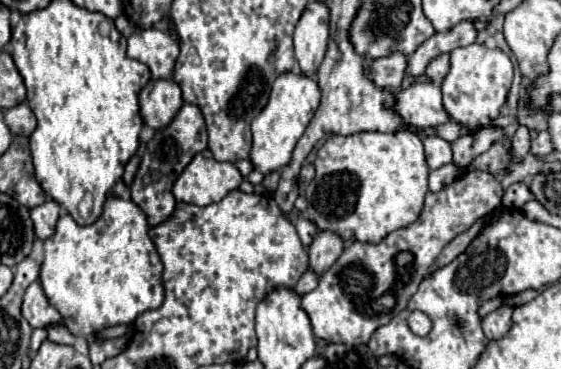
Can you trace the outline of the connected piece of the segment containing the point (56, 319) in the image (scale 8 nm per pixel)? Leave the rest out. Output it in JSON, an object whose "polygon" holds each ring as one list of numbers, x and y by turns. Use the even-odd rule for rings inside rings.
{"polygon":[[35,281,27,287,23,297,23,317,29,321,29,325,35,327,49,327,55,323,61,323,61,313,49,303,47,295,43,293,41,285]]}

